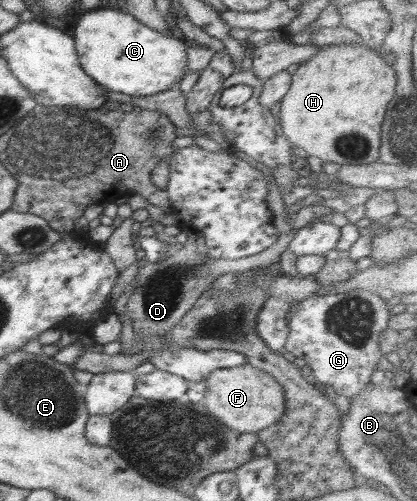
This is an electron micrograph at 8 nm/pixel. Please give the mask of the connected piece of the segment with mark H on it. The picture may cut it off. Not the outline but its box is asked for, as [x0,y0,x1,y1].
[279,42,396,165]

